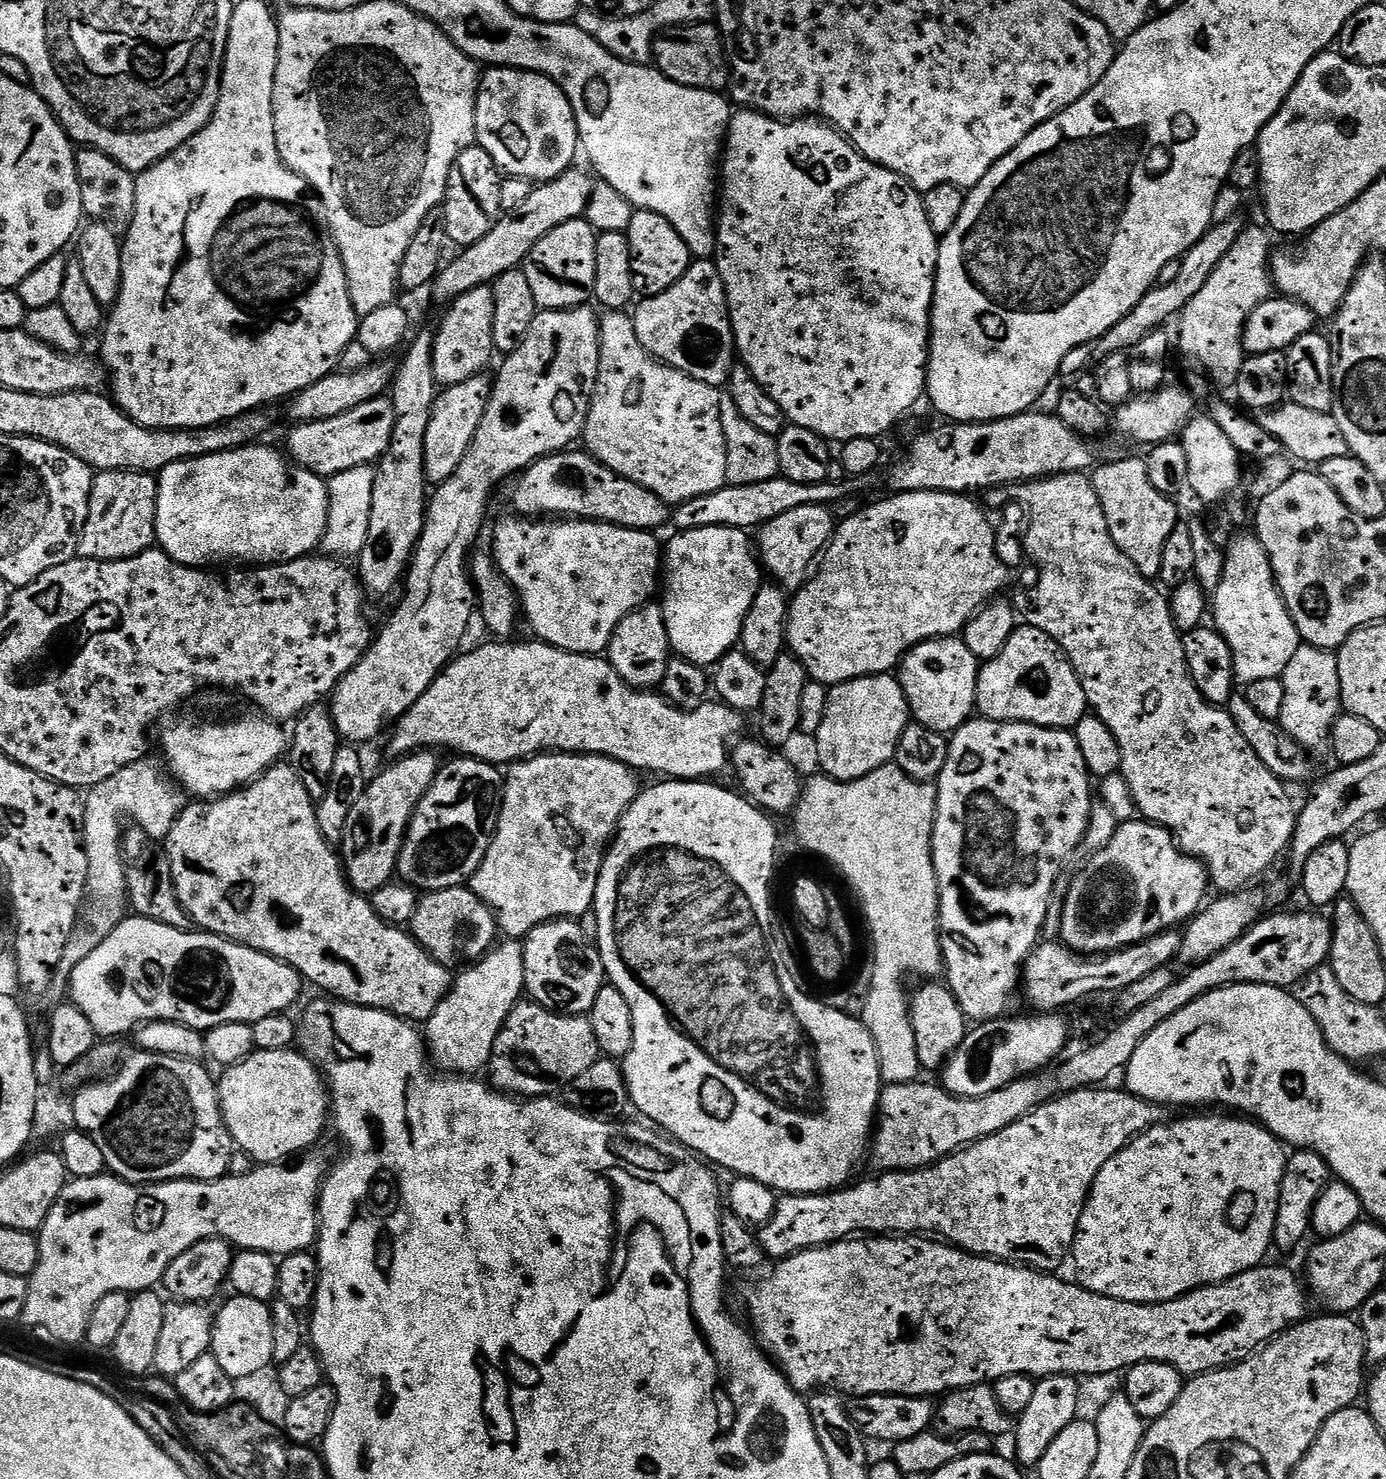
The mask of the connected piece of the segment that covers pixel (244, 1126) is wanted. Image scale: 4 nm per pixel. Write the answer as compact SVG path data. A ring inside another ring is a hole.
M287 1048L286 1050L266 1050L265 1052L256 1050L256 1051L253 1051L252 1055L246 1057L245 1060L243 1060L242 1062L238 1062L237 1064L225 1067L223 1069L223 1072L224 1072L224 1077L222 1077L222 1078L219 1077L219 1080L218 1080L218 1091L220 1093L220 1113L222 1113L222 1115L224 1116L224 1124L225 1124L225 1126L228 1127L228 1133L230 1133L232 1135L233 1145L235 1145L235 1147L237 1149L239 1149L239 1151L246 1153L246 1155L249 1156L249 1158L251 1158L252 1161L255 1162L257 1165L263 1166L266 1164L278 1164L278 1163L287 1161L289 1158L292 1158L292 1157L287 1157L287 1156L292 1156L295 1154L295 1152L300 1152L303 1150L303 1148L310 1147L311 1144L314 1143L315 1140L318 1139L319 1136L323 1134L324 1127L326 1127L327 1124L329 1127L329 1124L330 1124L330 1093L328 1090L328 1085L326 1083L325 1077L322 1075L321 1069L317 1068L316 1065L313 1064L312 1061L309 1060L308 1057L304 1055L303 1051L293 1050L292 1048Z

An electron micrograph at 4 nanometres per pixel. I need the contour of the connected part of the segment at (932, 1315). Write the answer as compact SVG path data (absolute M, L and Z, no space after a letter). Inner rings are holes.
M888 1234L883 1238L849 1238L840 1240L837 1244L823 1244L820 1248L808 1248L805 1252L799 1252L793 1256L787 1256L785 1260L779 1261L775 1265L776 1268L772 1272L772 1276L761 1275L756 1285L748 1292L748 1320L751 1331L754 1333L759 1345L768 1353L769 1357L778 1365L781 1372L787 1376L793 1388L801 1394L811 1393L813 1390L835 1390L841 1394L849 1394L853 1397L857 1396L873 1396L874 1394L882 1394L883 1396L927 1396L929 1398L939 1397L941 1394L955 1392L957 1388L969 1388L975 1384L992 1384L997 1380L1006 1378L1010 1374L1022 1374L1033 1378L1043 1378L1046 1376L1075 1376L1083 1378L1090 1375L1110 1374L1111 1372L1123 1373L1134 1364L1141 1364L1147 1360L1154 1362L1166 1362L1170 1366L1174 1366L1185 1377L1200 1376L1203 1372L1217 1372L1219 1368L1227 1368L1229 1364L1239 1364L1241 1360L1260 1351L1265 1344L1276 1339L1280 1333L1292 1327L1293 1324L1299 1324L1301 1320L1309 1315L1308 1300L1309 1293L1306 1291L1305 1285L1291 1272L1288 1268L1275 1268L1271 1262L1265 1263L1258 1268L1251 1268L1242 1274L1235 1276L1233 1280L1224 1280L1221 1284L1207 1284L1204 1288L1196 1288L1193 1292L1188 1292L1185 1296L1179 1296L1173 1300L1167 1300L1161 1304L1135 1304L1134 1302L1126 1302L1118 1298L1110 1298L1103 1296L1097 1292L1091 1292L1089 1288L1081 1288L1079 1283L1063 1284L1059 1280L1059 1275L1049 1274L1047 1272L1038 1272L1031 1266L1022 1264L1010 1264L1006 1260L993 1260L991 1256L975 1256L972 1252L965 1252L962 1248L957 1248L948 1242L941 1242L936 1238L929 1238L924 1234Z

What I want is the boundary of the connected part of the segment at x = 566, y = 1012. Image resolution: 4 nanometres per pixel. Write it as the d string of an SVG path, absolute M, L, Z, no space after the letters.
M572 918L551 920L542 926L534 926L534 930L530 930L530 934L522 940L525 993L546 1010L558 1012L562 1016L588 1016L594 1006L594 998L598 998L598 990L602 990L606 983L600 950L590 939L589 933L588 936L584 933L584 928L580 924L583 923Z

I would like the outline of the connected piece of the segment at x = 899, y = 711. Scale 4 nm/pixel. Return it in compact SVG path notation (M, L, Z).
M895 675L863 676L857 680L831 685L828 689L826 718L822 718L822 726L818 726L814 737L816 756L820 759L819 771L833 780L857 780L878 770L884 764L893 763L896 759L896 747L908 723L910 723L908 703Z

